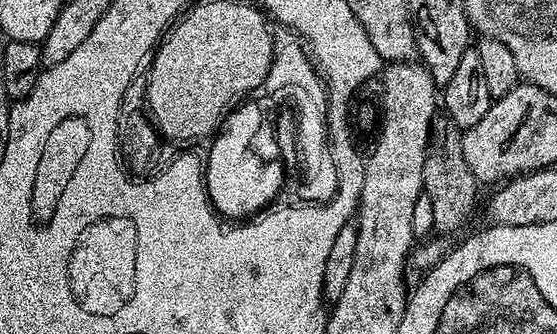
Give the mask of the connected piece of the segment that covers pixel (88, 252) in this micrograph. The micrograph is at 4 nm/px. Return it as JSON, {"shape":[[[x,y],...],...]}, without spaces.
{"shape":[[[107,212],[87,222],[70,246],[66,260],[67,290],[70,301],[87,316],[112,315],[137,294],[141,275],[136,268],[136,227],[128,215]]]}

